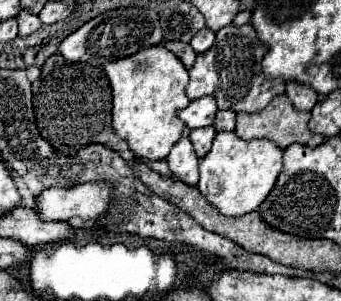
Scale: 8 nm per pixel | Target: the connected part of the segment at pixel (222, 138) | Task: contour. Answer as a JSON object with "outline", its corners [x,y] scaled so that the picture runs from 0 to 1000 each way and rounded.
{"outline":[[[639,439],[616,505],[587,525],[581,631],[663,718],[716,718],[745,704],[798,631],[827,565],[827,492],[780,458],[710,465],[686,439]]]}

